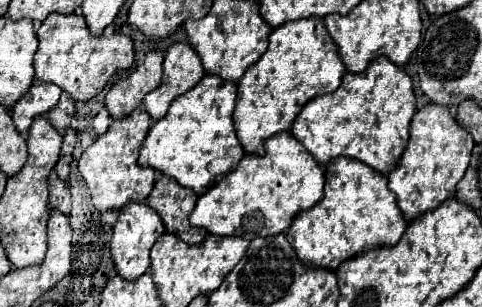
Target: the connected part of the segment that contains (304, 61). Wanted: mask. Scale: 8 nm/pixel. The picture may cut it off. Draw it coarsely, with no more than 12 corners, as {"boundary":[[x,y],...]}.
{"boundary":[[323,18],[287,22],[237,80],[245,152],[339,88]]}

